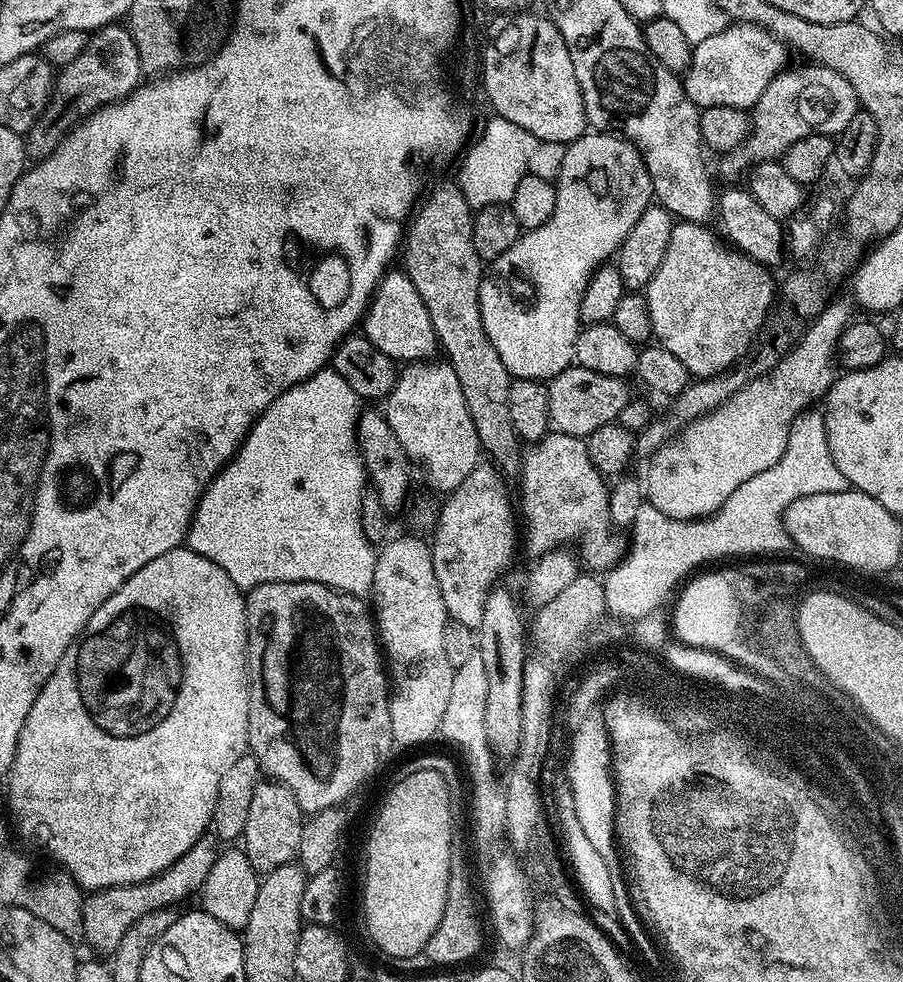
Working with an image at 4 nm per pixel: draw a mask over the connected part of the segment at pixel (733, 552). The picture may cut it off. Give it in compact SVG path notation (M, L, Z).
M815 407L804 409L790 422L790 434L786 438L786 450L770 470L762 470L762 474L754 474L722 502L722 506L712 516L701 516L694 520L679 520L660 512L650 503L644 503L638 510L638 518L634 518L630 529L630 543L624 553L624 559L607 569L603 577L606 609L616 608L624 612L624 596L652 596L652 606L664 601L664 593L668 589L679 589L685 578L691 577L701 566L708 565L712 560L723 561L725 558L749 558L761 556L764 549L783 548L792 540L784 529L784 515L790 502L798 502L798 498L806 498L814 494L838 494L849 491L850 485L846 474L834 466L834 454L830 454L830 446L826 438L826 422L823 411Z

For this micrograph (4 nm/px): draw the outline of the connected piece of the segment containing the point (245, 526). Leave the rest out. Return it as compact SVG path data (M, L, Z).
M325 366L315 372L310 378L292 388L287 388L265 412L257 416L252 428L244 435L240 449L232 455L232 459L221 468L220 473L209 482L192 515L188 527L186 546L202 558L210 558L214 566L222 566L226 574L230 574L230 582L242 590L251 590L262 586L266 582L318 582L339 592L351 592L353 596L367 597L374 586L374 566L378 555L377 545L371 544L362 530L362 498L366 487L366 473L364 463L360 457L360 444L356 441L356 423L360 421L362 401L359 396L346 386L346 378L338 374L330 366Z

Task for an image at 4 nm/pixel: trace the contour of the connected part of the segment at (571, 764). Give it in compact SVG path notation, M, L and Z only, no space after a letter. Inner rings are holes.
M593 717L584 724L583 732L576 738L575 759L571 759L566 764L569 787L576 784L571 790L573 796L573 806L576 811L578 822L582 826L582 830L586 830L586 838L590 838L590 842L598 850L598 854L606 864L608 856L612 856L612 852L608 852L608 848L604 848L604 844L600 844L600 840L608 840L608 836L616 839L616 826L614 823L614 813L616 811L616 786L612 771L613 755L608 743L608 727L604 724L604 717Z

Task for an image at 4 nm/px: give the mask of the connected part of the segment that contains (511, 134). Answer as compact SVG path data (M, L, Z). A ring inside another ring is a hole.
M495 114L489 117L480 137L463 149L464 161L460 164L458 187L474 210L495 204L511 205L518 182L522 182L522 178L529 175L530 158L533 157L538 143L530 130L522 130L522 126Z

